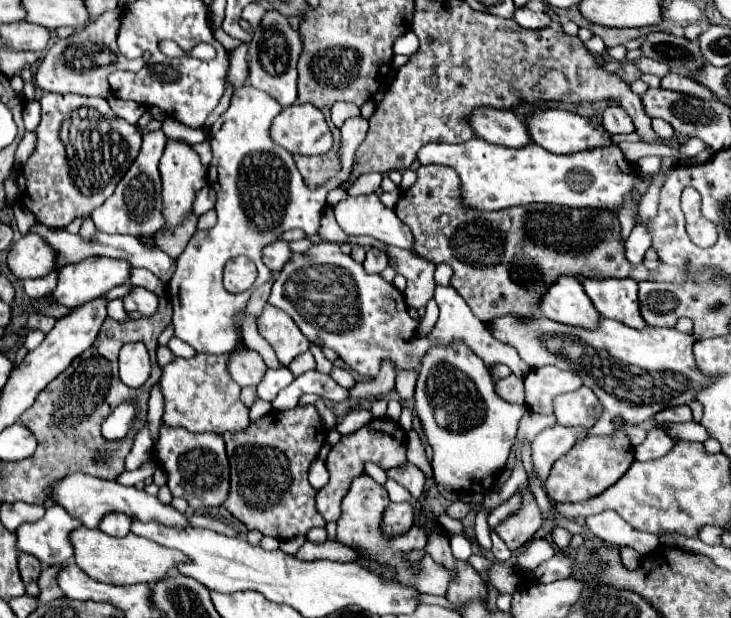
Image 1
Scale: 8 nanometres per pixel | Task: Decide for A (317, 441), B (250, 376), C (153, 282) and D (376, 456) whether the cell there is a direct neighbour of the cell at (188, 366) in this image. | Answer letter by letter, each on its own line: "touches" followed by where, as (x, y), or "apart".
A: touches (238, 430)
B: touches (230, 374)
C: apart
D: apart

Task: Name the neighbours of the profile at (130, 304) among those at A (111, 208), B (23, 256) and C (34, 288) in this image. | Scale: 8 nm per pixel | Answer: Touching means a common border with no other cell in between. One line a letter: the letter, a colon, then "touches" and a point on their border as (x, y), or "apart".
A: apart
B: apart
C: apart

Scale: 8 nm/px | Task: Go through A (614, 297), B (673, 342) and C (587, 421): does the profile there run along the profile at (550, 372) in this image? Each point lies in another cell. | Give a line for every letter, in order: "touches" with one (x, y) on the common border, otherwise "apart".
A: apart
B: touches (562, 369)
C: touches (561, 393)

